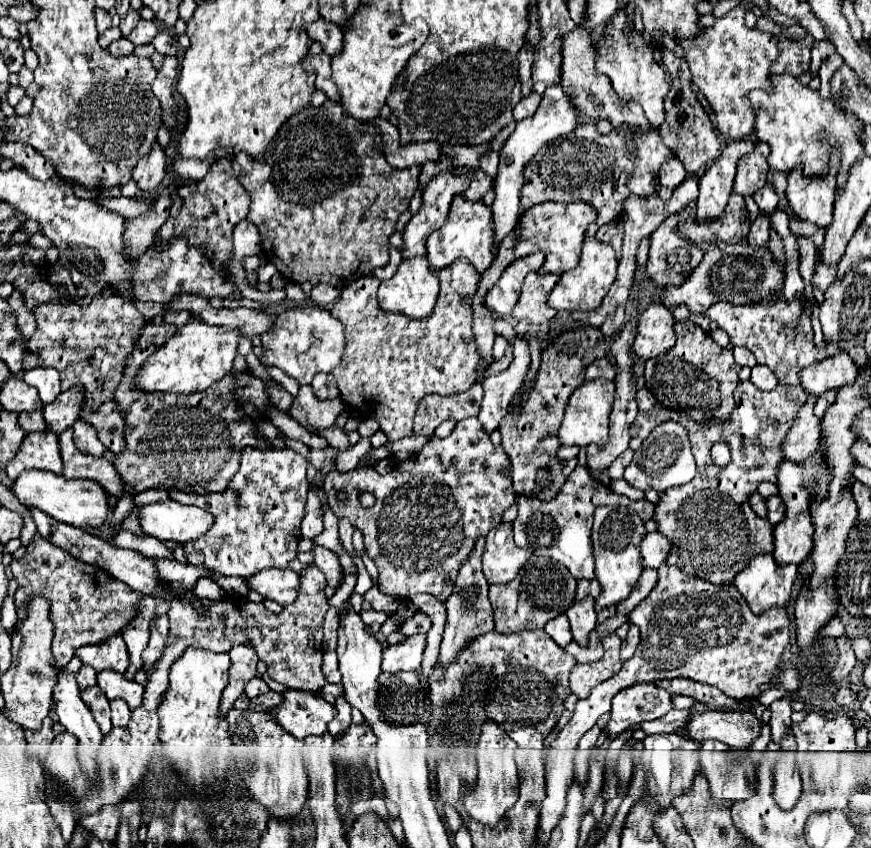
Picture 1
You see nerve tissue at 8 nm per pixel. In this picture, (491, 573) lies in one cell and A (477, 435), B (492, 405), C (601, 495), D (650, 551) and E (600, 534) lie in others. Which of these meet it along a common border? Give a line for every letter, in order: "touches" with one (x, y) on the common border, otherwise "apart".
A: touches (492, 529)
B: apart
C: touches (516, 543)
D: apart
E: apart

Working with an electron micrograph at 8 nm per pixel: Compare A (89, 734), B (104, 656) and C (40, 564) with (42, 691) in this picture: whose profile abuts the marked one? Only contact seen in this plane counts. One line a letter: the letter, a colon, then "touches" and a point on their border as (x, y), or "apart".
A: touches (54, 685)
B: apart
C: touches (50, 620)

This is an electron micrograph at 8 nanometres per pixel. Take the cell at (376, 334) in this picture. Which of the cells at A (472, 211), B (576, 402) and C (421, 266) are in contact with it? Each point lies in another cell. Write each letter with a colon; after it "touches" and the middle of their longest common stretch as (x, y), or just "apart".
A: touches (463, 259)
B: apart
C: touches (403, 314)

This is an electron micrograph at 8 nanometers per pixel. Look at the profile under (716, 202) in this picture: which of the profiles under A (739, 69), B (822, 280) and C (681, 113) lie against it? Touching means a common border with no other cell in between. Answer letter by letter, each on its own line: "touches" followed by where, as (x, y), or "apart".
A: touches (736, 139)
B: apart
C: touches (715, 160)

